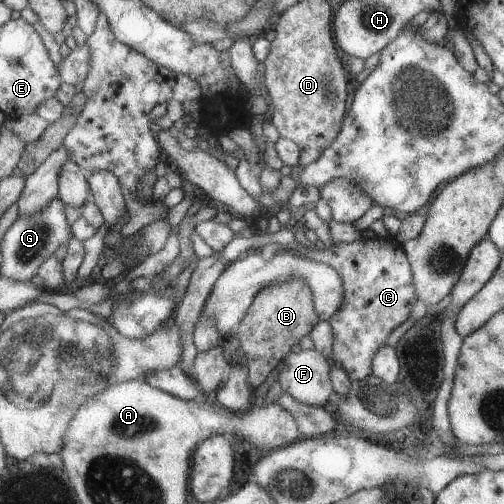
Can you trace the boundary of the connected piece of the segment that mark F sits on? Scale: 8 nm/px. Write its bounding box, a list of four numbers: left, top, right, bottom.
[277,348,331,407]

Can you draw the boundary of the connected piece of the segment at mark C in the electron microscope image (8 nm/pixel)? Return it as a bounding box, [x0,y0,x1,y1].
[317,237,416,382]

